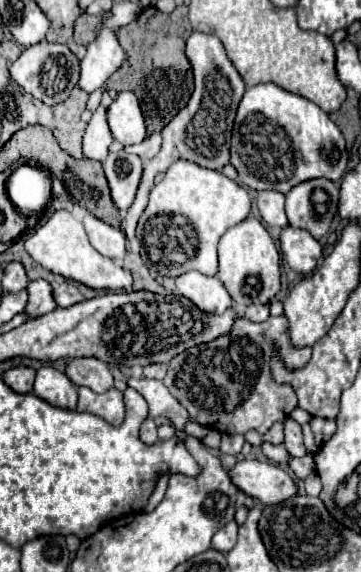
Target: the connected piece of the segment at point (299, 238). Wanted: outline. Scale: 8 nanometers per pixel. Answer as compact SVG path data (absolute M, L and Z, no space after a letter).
M290 225L282 231L280 251L290 269L302 275L310 275L316 269L318 259L322 257L322 245L314 241L310 233L302 229L290 229Z

